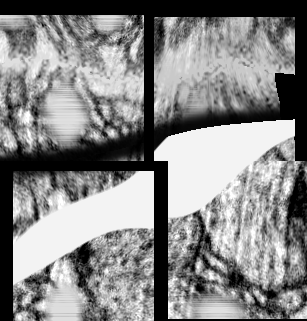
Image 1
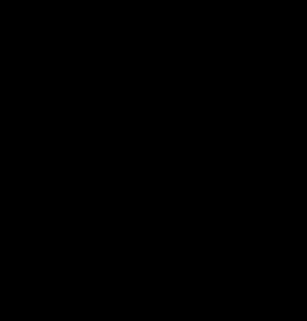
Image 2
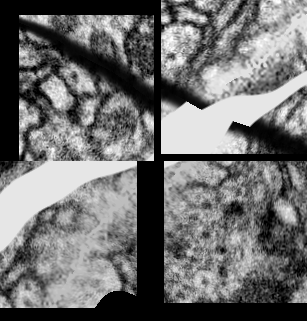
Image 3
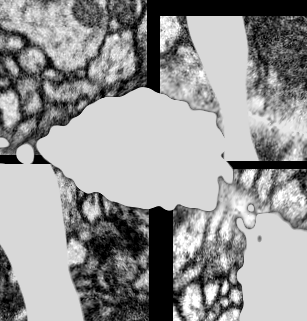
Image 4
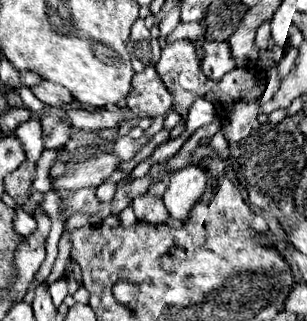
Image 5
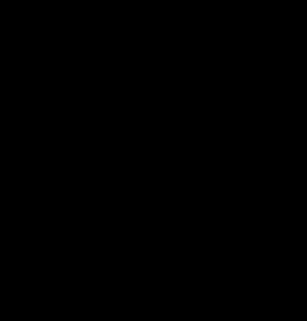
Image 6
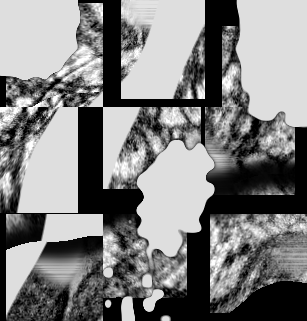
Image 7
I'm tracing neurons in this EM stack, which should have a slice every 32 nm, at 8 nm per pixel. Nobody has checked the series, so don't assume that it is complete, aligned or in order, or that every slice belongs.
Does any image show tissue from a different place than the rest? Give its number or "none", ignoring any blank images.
none

